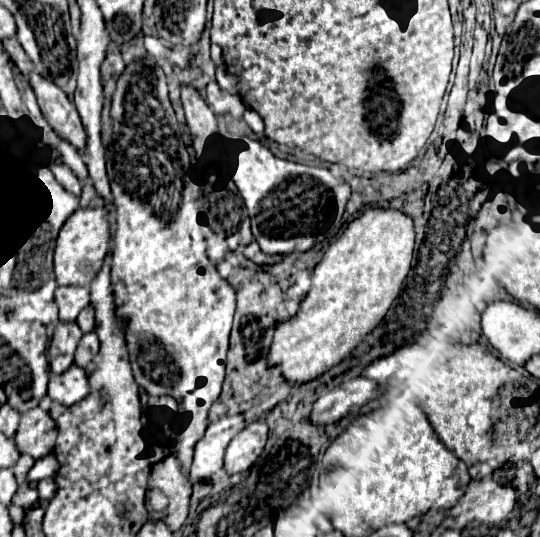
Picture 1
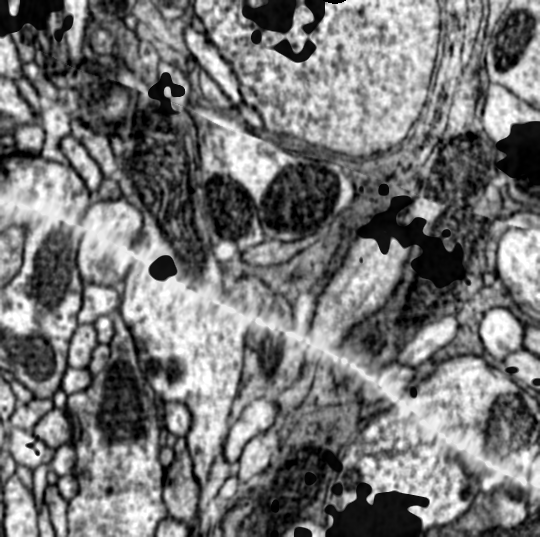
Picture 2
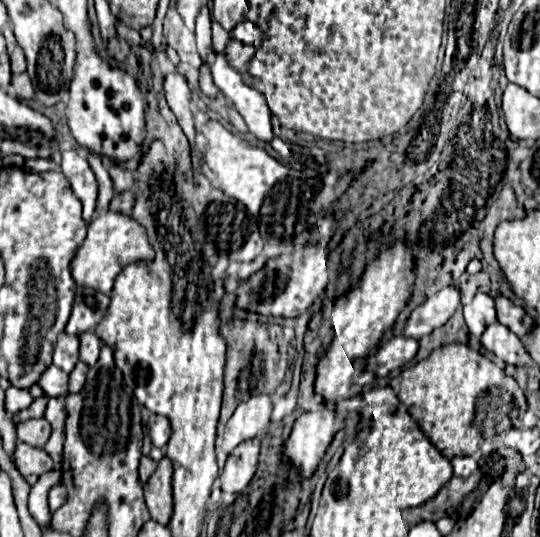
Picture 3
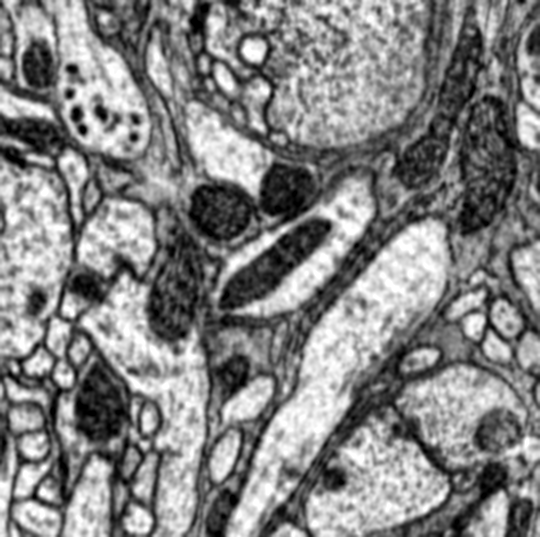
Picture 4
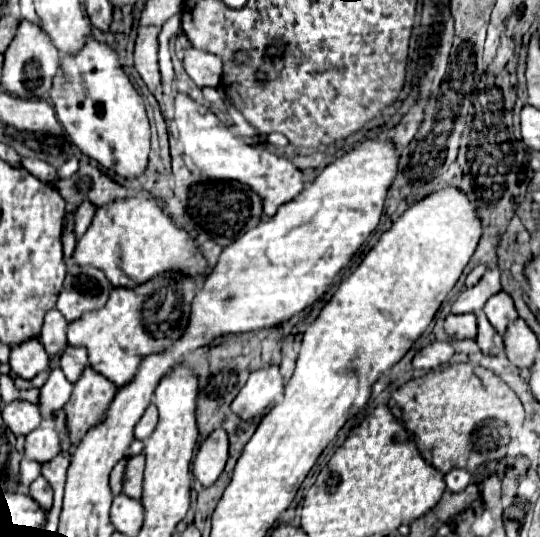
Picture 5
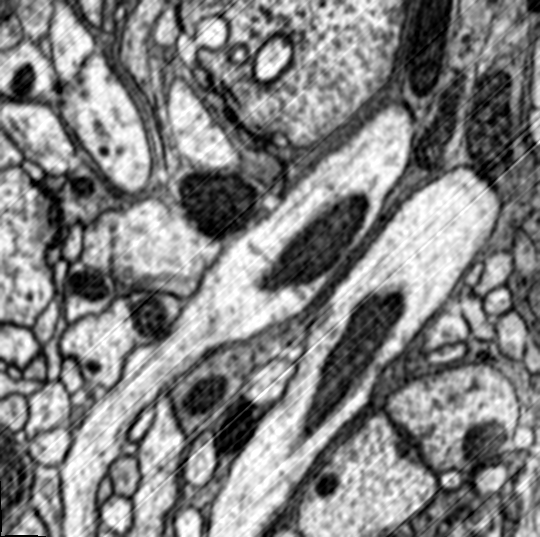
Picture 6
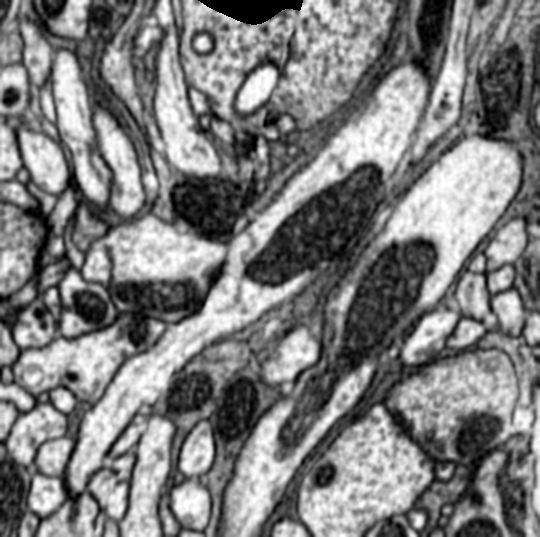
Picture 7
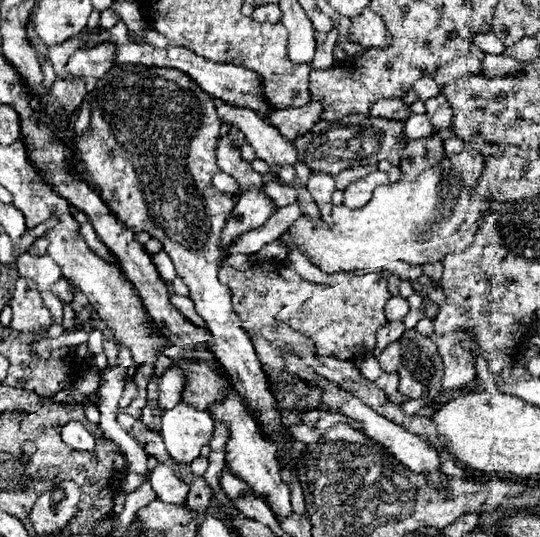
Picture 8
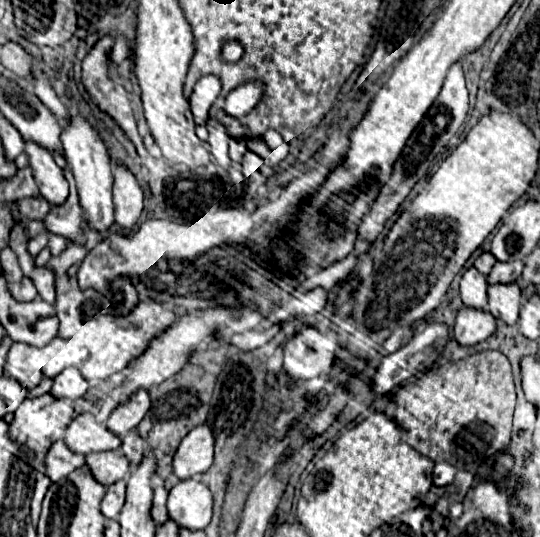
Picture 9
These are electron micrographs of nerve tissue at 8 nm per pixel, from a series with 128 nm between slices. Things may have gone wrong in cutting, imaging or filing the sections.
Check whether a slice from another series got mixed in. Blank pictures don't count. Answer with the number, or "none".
8

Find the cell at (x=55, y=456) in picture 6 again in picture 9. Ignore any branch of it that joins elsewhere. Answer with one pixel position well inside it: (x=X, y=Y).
(x=85, y=435)

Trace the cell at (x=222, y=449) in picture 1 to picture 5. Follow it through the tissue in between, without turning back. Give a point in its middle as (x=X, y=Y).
(x=264, y=385)

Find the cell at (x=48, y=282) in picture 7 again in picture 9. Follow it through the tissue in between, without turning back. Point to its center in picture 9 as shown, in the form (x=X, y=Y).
(x=25, y=291)

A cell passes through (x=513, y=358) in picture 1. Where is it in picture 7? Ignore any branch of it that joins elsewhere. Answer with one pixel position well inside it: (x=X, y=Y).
(x=428, y=339)

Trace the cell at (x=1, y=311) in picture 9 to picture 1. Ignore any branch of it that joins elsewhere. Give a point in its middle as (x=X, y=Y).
(x=67, y=338)

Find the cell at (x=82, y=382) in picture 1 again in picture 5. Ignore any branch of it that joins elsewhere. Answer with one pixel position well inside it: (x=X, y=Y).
(x=28, y=360)

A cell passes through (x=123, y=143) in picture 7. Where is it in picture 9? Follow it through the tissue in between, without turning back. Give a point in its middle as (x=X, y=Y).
(x=129, y=199)

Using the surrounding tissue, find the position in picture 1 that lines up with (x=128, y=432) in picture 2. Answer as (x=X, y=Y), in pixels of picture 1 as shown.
(x=106, y=432)

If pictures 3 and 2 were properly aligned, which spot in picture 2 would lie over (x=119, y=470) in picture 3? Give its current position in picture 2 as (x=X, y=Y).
(x=130, y=463)

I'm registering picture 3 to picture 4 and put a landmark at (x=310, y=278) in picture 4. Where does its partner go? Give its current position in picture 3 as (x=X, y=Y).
(x=316, y=292)

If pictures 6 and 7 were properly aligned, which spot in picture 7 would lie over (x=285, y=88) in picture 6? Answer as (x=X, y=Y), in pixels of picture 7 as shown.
(x=290, y=75)

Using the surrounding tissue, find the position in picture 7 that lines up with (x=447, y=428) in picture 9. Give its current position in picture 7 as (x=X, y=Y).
(x=443, y=425)

